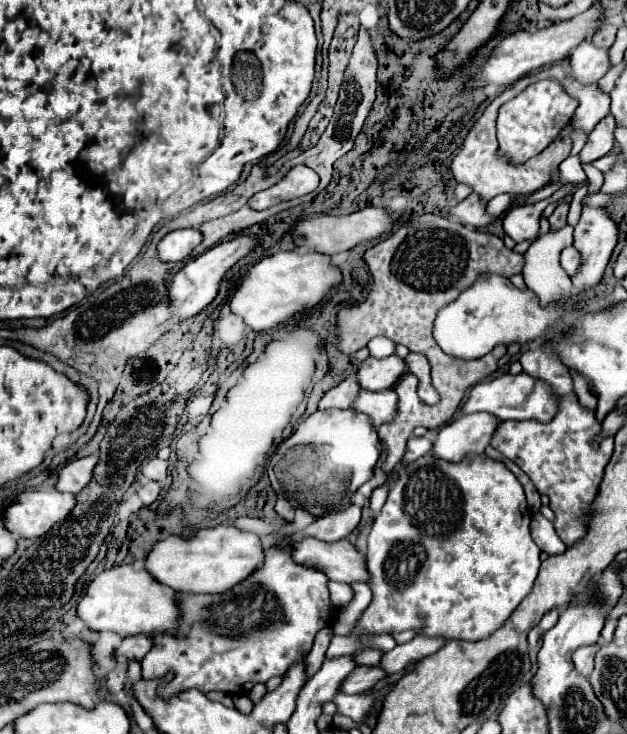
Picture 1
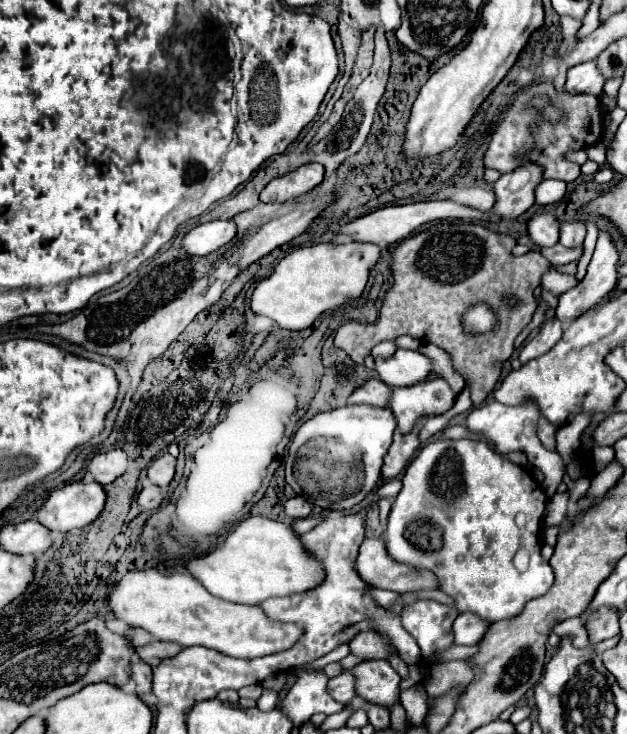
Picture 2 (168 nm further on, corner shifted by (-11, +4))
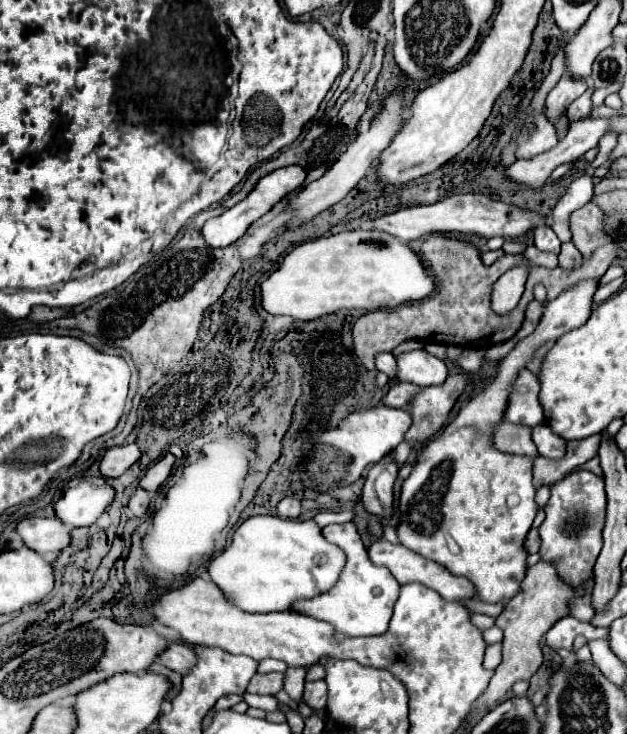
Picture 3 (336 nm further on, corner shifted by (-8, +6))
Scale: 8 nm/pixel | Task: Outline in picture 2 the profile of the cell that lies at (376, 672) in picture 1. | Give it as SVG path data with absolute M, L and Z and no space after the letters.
M342 672L340 676L334 676L328 680L328 694L340 702L340 704L348 704L354 698L354 680L348 672Z

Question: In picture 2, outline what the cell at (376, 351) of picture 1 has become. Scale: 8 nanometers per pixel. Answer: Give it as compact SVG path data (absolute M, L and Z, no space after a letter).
M380 342L380 344L376 344L372 348L372 356L374 358L390 358L394 352L396 352L394 342Z

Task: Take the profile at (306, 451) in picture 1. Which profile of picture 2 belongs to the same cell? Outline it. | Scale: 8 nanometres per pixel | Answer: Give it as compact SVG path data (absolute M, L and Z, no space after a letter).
M360 404L316 414L298 428L296 438L290 444L286 458L286 466L290 466L290 470L286 470L286 482L320 508L352 508L372 488L376 488L382 458L392 444L394 430L396 418L388 408Z

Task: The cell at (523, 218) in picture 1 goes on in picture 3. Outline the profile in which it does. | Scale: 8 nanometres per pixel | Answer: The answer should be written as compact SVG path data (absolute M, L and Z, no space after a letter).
M537 226L533 230L533 234L535 234L535 246L539 250L547 250L547 252L555 252L555 254L559 252L561 242L559 242L557 234L549 226Z

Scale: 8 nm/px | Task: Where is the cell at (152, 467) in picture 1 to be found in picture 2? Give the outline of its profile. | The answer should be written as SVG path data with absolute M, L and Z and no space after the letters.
M170 454L160 456L150 468L148 468L148 480L160 488L168 488L170 480L174 478L174 466L176 460Z

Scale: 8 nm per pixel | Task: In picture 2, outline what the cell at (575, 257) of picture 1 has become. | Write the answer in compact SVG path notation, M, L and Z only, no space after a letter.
M556 244L556 246L552 246L552 248L542 248L540 254L542 254L544 258L548 258L554 266L560 266L560 264L568 264L568 262L572 262L572 260L578 260L578 258L582 256L582 248L572 248L572 250L568 250L568 248L564 248L562 244Z

